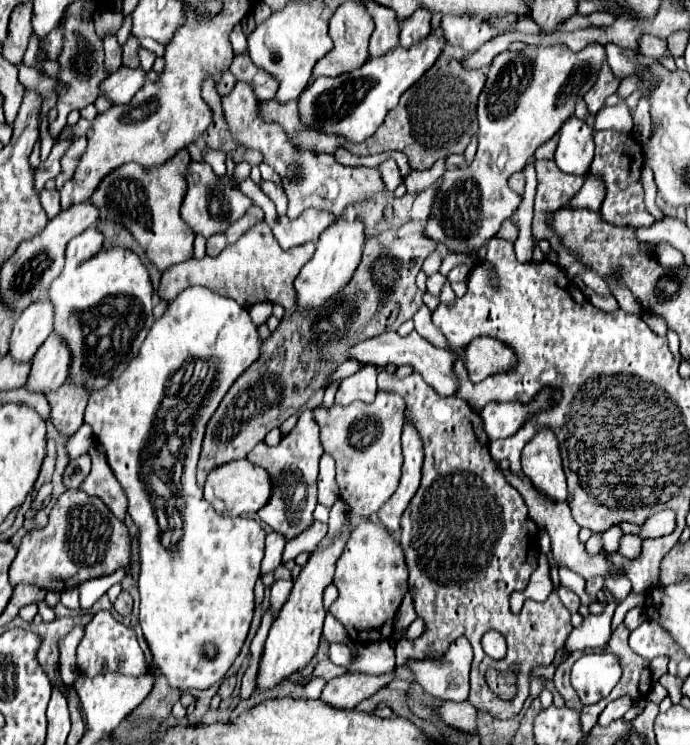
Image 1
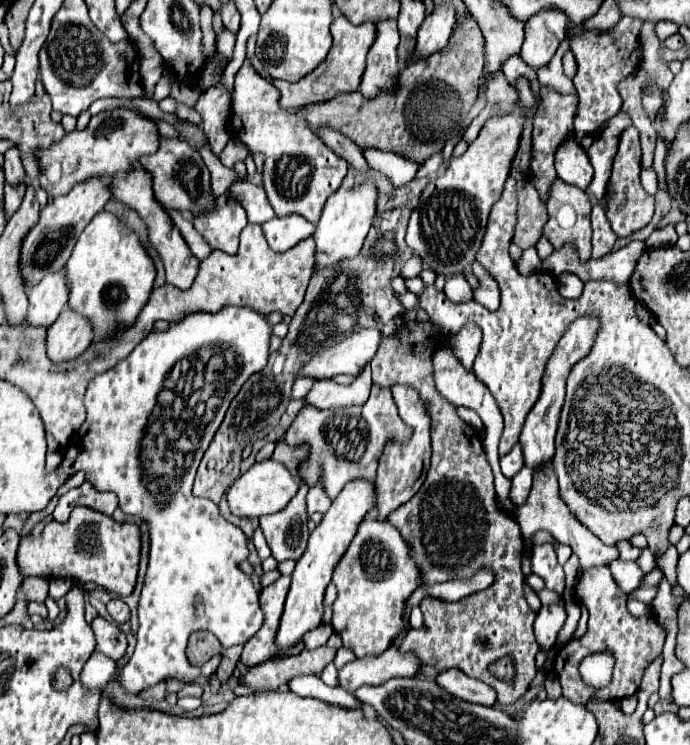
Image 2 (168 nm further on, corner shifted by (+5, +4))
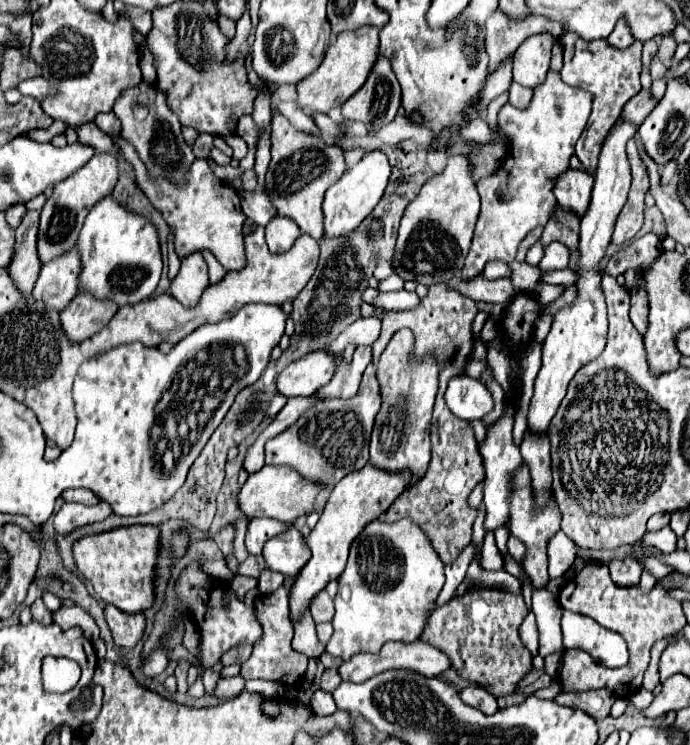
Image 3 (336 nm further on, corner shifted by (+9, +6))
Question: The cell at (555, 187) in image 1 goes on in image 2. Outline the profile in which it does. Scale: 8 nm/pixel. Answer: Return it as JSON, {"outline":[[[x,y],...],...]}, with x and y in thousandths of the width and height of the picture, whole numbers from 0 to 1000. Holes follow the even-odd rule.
{"outline":[[[804,242],[799,250],[799,266],[793,268],[796,298],[790,301],[787,317],[801,328],[801,333],[816,330],[816,325],[830,325],[836,330],[839,346],[851,352],[857,346],[857,268],[845,255],[833,255],[819,244]]]}

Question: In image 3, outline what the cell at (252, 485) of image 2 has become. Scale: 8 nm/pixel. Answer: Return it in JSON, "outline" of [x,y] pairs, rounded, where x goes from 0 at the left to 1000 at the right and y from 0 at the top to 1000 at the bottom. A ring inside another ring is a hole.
{"outline":[[[381,626],[375,634],[361,636],[358,647],[343,663],[343,679],[358,695],[399,695],[407,701],[425,701],[433,693],[445,693],[454,685],[457,668],[462,663],[465,652],[445,650],[425,628],[419,626]]]}

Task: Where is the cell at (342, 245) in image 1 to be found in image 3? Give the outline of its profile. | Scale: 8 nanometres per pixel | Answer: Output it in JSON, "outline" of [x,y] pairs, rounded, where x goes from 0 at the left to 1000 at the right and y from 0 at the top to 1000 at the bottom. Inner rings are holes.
{"outline":[[[535,204],[523,212],[520,220],[514,220],[509,228],[503,228],[491,244],[486,244],[474,258],[468,268],[468,303],[471,303],[471,319],[491,319],[509,314],[546,277],[546,271],[555,263],[555,255],[564,242],[564,217],[552,204]]]}

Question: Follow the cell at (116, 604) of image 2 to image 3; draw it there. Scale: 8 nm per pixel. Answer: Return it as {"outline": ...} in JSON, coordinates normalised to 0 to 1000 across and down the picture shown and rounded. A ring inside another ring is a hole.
{"outline":[[[155,811],[152,813],[152,830],[164,848],[167,864],[172,867],[196,867],[196,862],[204,856],[210,843],[210,827],[204,821],[199,824],[178,824],[172,816]]]}

